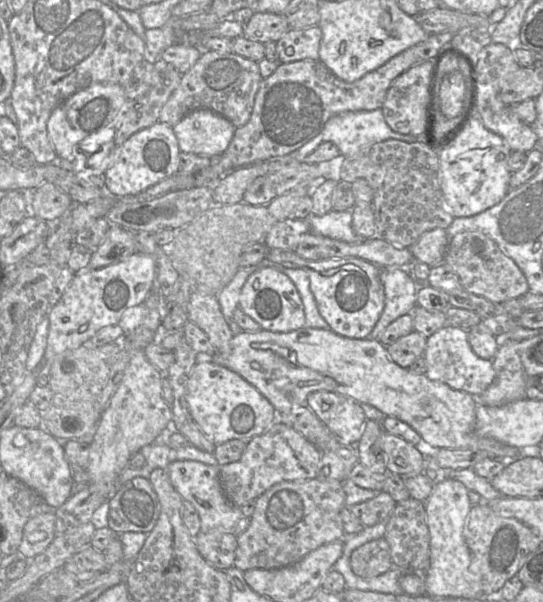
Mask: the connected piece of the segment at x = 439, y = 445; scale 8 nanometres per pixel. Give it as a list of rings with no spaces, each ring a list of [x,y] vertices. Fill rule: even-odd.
[[[303,327],[291,332],[244,331],[234,335],[229,352],[214,352],[210,357],[218,365],[225,366],[255,387],[274,407],[277,415],[288,413],[292,408],[306,405],[308,395],[325,390],[344,395],[359,404],[369,404],[385,416],[396,417],[410,425],[430,449],[484,450],[492,459],[511,461],[523,455],[522,450],[503,444],[475,432],[476,409],[479,399],[471,394],[452,389],[445,383],[430,380],[425,374],[414,374],[402,368],[388,356],[387,347],[374,339],[354,339],[341,336],[331,329]]]

